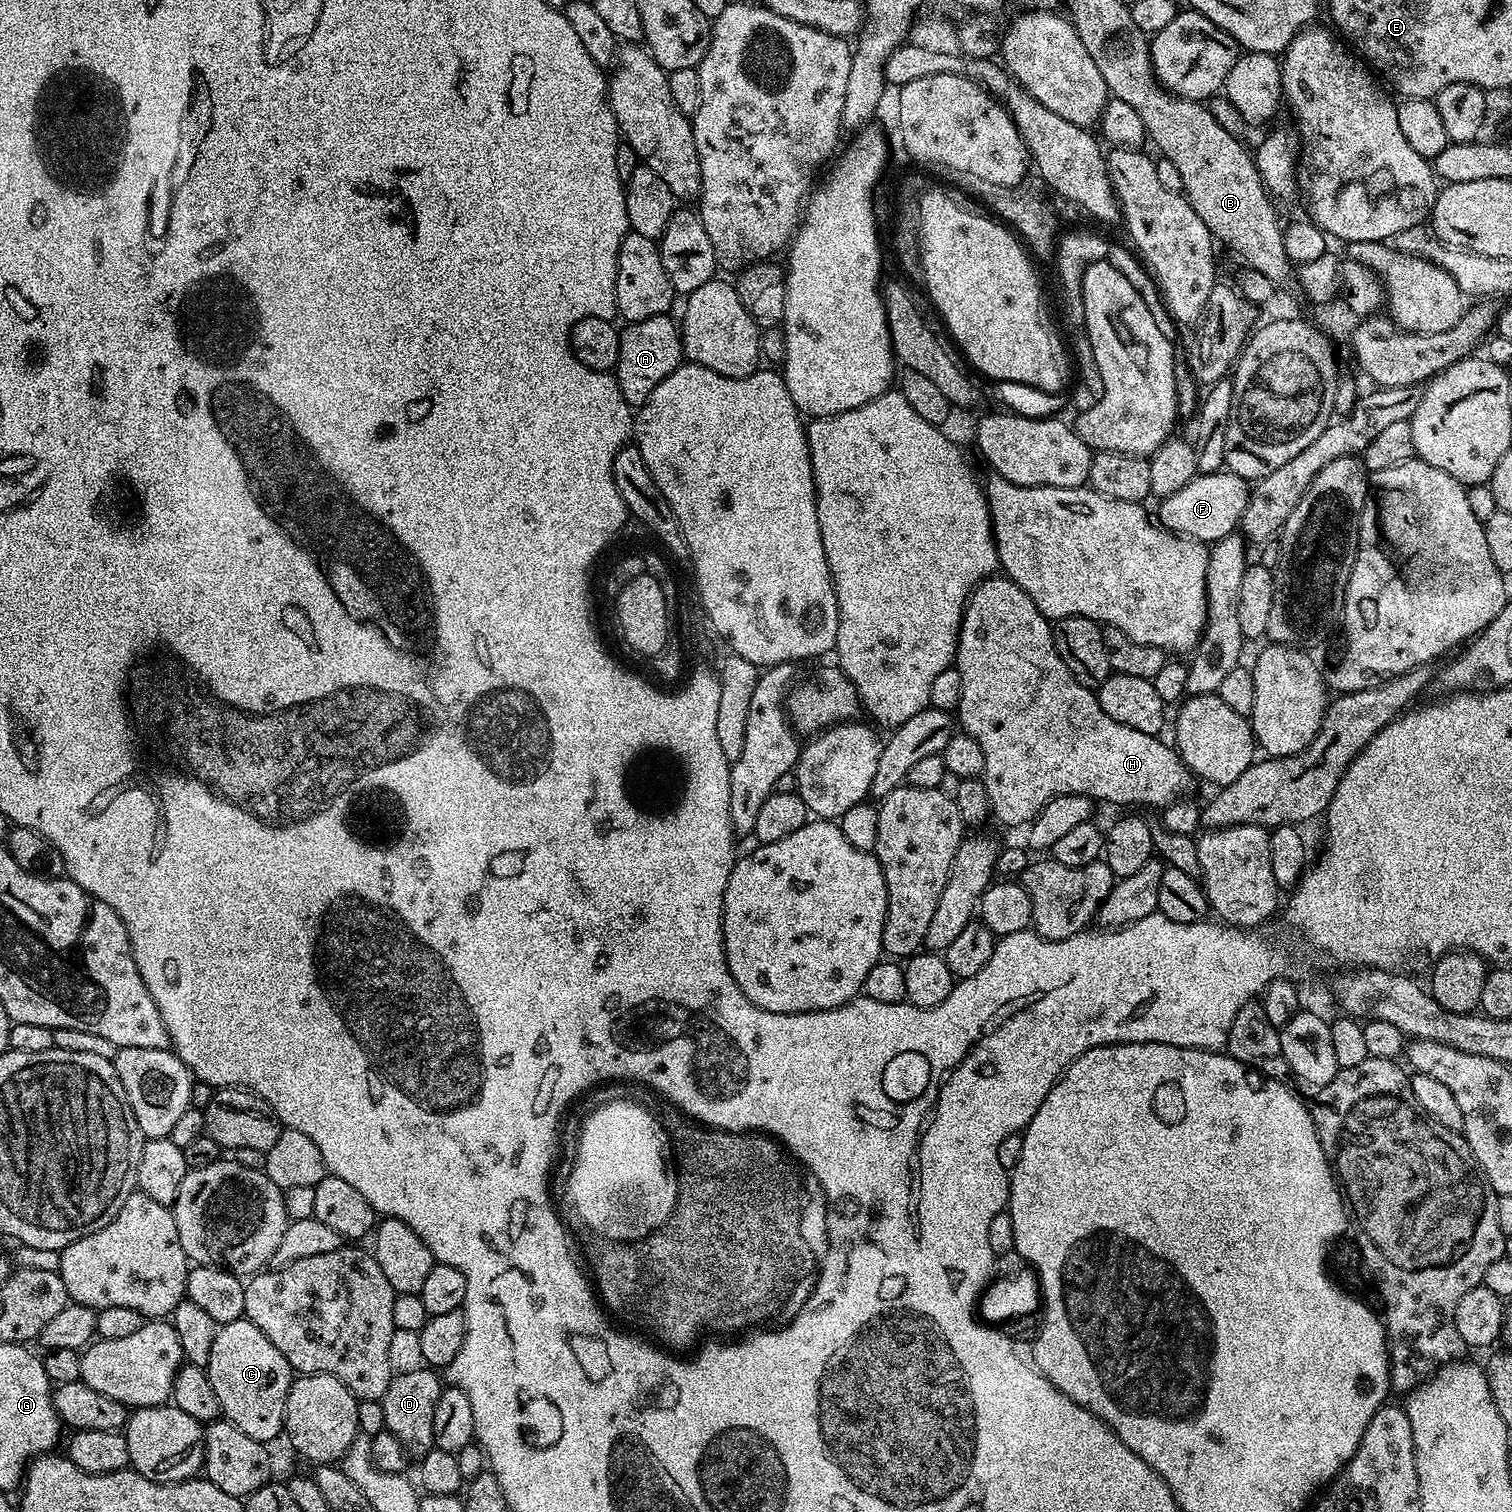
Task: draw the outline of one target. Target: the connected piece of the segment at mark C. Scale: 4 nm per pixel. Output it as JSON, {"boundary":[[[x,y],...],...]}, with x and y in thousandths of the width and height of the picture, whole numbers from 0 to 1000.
{"boundary":[[[163,872],[147,876],[142,885],[136,905],[139,917],[144,922],[147,938],[165,951],[179,954],[188,947],[189,925],[194,912],[193,905],[187,898],[184,890]]]}

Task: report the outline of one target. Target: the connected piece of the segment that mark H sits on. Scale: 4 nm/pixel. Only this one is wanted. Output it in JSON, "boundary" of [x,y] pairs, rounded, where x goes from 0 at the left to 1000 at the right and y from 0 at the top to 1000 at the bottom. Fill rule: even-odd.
{"boundary":[[[657,380],[643,390],[640,399],[638,400],[638,408],[635,412],[635,421],[632,425],[632,435],[631,441],[636,446],[636,462],[634,469],[634,479],[637,486],[644,488],[647,493],[649,493],[651,502],[651,513],[649,514],[653,526],[653,533],[657,540],[659,540],[664,545],[682,546],[685,539],[697,528],[705,525],[719,526],[723,530],[731,529],[733,532],[757,532],[759,534],[769,536],[773,532],[777,532],[784,526],[783,524],[790,518],[790,514],[786,507],[780,503],[777,494],[769,492],[767,487],[755,485],[755,483],[747,483],[747,480],[742,480],[742,478],[737,478],[731,470],[729,470],[727,460],[723,456],[719,455],[710,448],[710,446],[705,440],[703,435],[698,429],[698,422],[696,413],[692,407],[689,407],[687,401],[684,401],[682,396],[663,380]]]}

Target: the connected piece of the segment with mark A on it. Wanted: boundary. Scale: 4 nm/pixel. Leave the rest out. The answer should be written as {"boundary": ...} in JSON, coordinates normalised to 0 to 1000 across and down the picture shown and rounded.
{"boundary":[[[444,208],[433,209],[415,214],[410,221],[410,233],[406,248],[414,266],[423,269],[430,263],[433,255],[438,253],[453,237],[452,229],[450,227],[450,218]]]}

